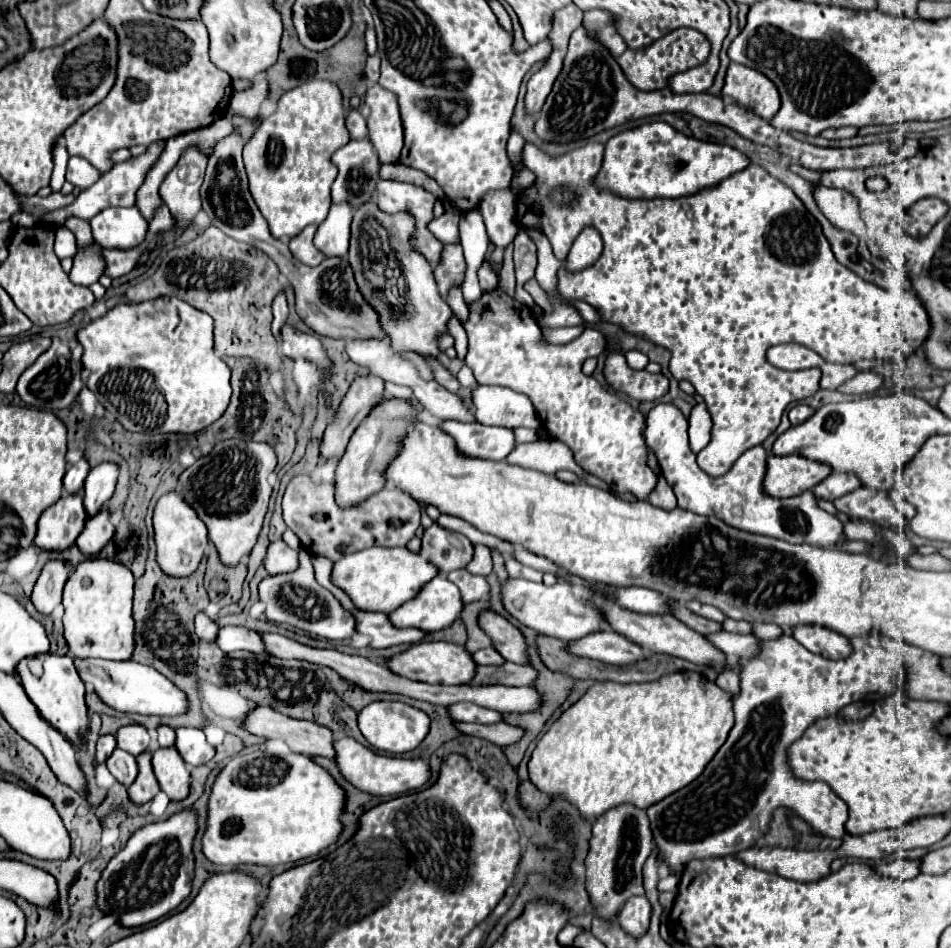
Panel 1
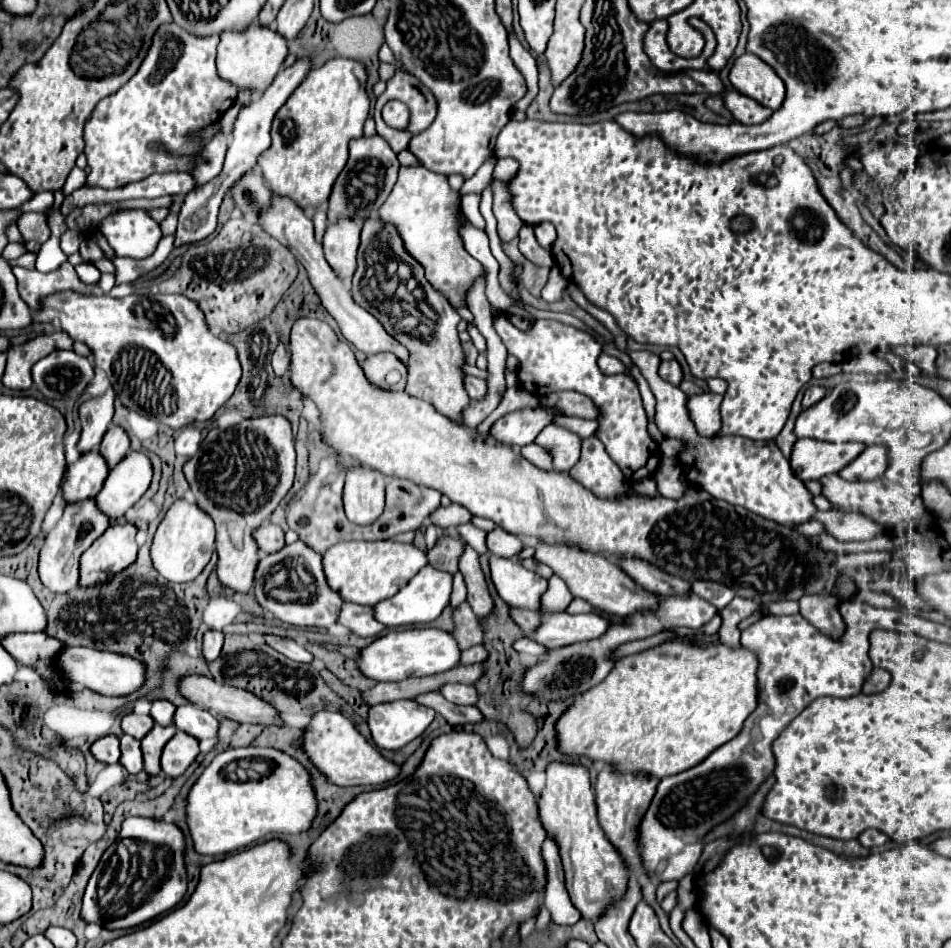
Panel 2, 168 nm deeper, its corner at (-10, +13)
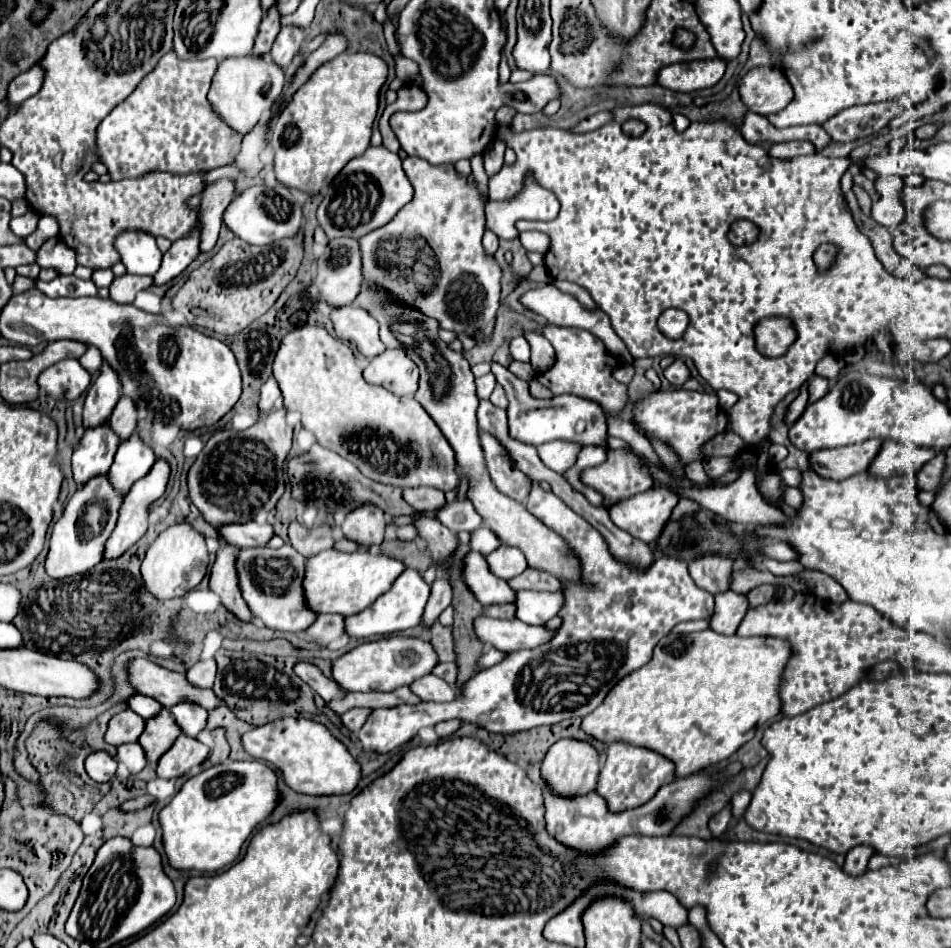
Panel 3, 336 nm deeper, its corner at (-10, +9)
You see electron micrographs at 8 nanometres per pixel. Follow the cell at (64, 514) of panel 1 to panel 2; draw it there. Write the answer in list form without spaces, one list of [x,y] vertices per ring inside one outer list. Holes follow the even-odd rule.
[[[85,453],[77,463],[69,465],[67,481],[63,485],[63,497],[67,503],[79,503],[85,499],[95,499],[107,479],[107,463],[97,453]]]

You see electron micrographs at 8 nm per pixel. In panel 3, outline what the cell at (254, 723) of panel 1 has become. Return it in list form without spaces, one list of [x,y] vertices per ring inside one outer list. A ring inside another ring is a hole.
[[[131,659],[127,663],[127,673],[135,693],[147,695],[167,709],[181,699],[193,699],[193,703],[199,703],[205,709],[215,709],[223,705],[211,689],[189,687],[189,681],[183,673],[159,667],[149,659]]]

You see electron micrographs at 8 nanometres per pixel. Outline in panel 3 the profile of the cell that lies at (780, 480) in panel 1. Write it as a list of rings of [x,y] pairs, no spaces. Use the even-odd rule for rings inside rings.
[[[869,439],[837,449],[821,449],[811,455],[811,469],[821,477],[847,479],[861,471],[867,471],[881,449],[881,439]]]

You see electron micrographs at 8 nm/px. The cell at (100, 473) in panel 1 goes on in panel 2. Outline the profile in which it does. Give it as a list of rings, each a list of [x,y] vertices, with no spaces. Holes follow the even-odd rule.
[[[111,425],[109,431],[105,433],[103,441],[101,441],[101,447],[99,447],[99,453],[107,461],[107,467],[113,469],[121,459],[125,459],[127,451],[129,451],[129,437],[127,437],[127,433],[121,427]]]

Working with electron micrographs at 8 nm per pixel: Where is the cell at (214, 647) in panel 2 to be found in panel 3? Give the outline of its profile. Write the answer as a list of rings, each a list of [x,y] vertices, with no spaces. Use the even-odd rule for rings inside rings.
[[[209,659],[209,661],[195,663],[185,677],[197,689],[211,689],[215,681],[215,671],[217,671],[217,665],[213,663],[213,659]]]

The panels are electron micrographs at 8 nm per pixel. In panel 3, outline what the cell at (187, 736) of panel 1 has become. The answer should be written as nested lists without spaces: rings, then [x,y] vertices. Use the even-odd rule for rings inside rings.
[[[183,701],[183,703],[173,705],[169,711],[173,713],[173,717],[175,717],[177,725],[183,729],[183,733],[189,737],[195,737],[207,725],[207,711],[197,703]]]

